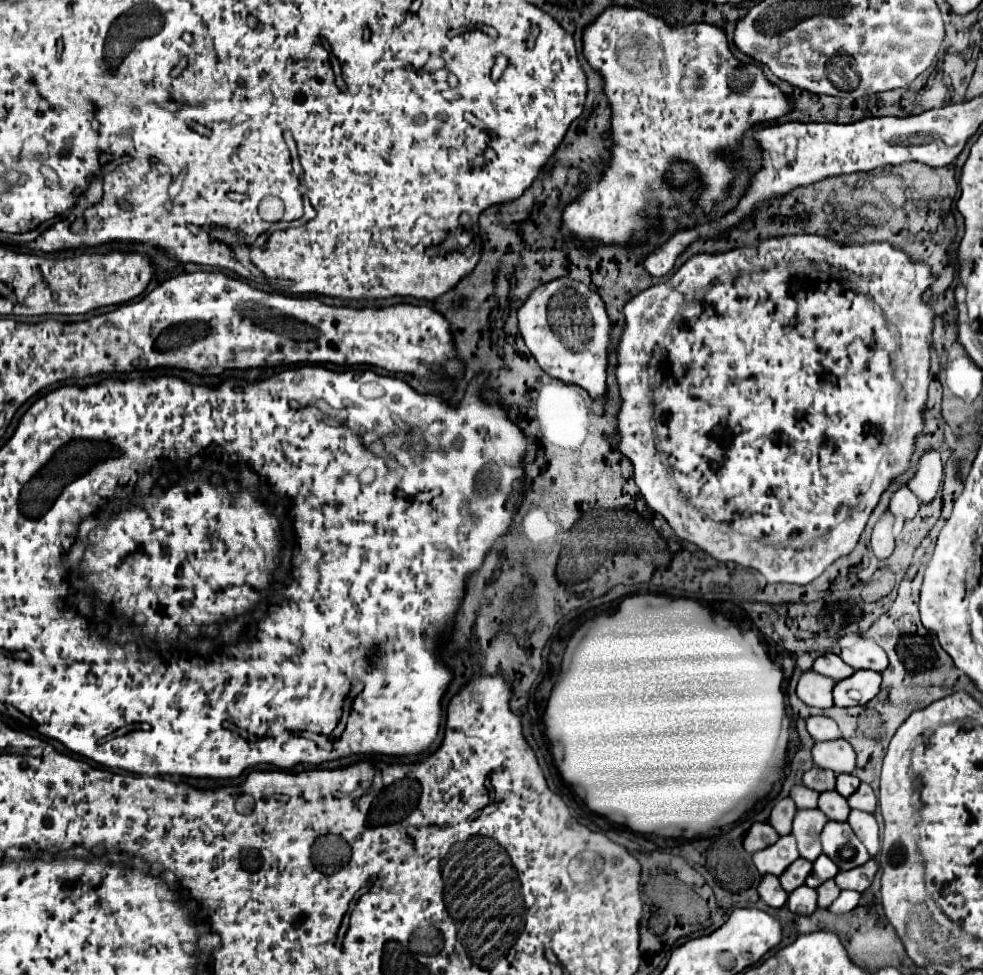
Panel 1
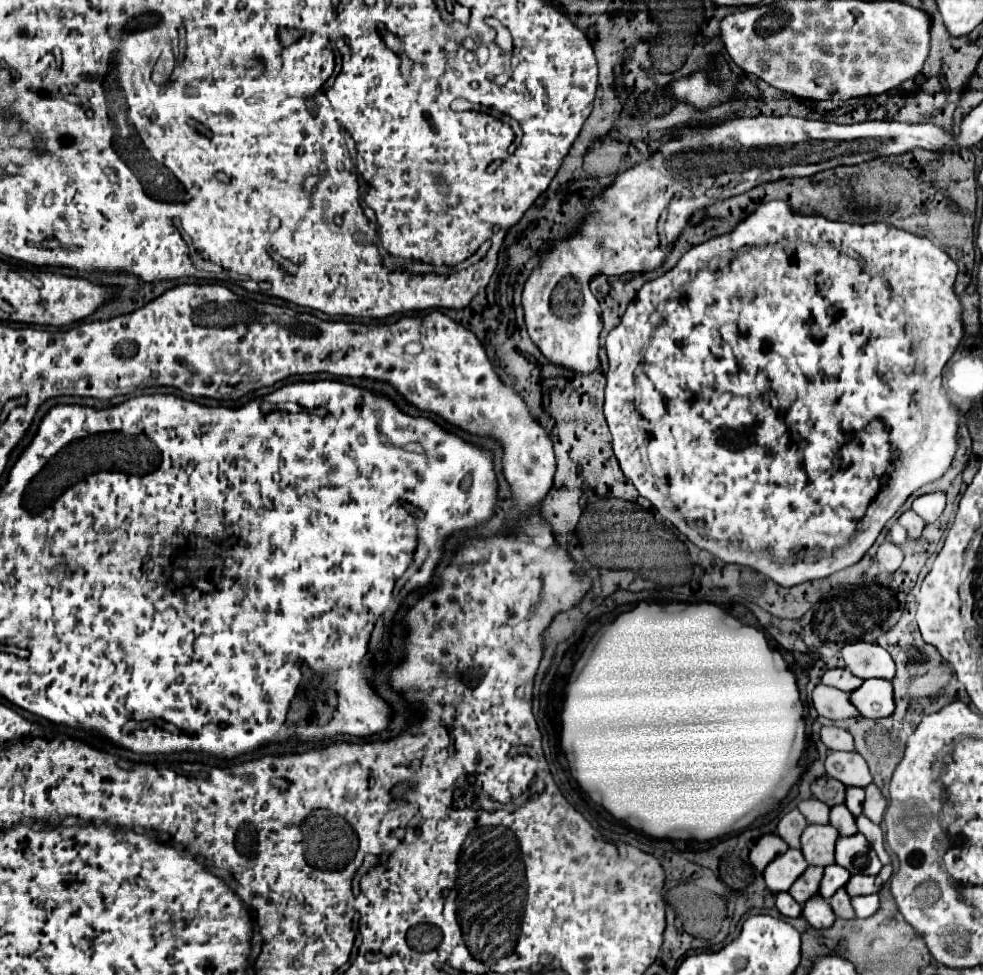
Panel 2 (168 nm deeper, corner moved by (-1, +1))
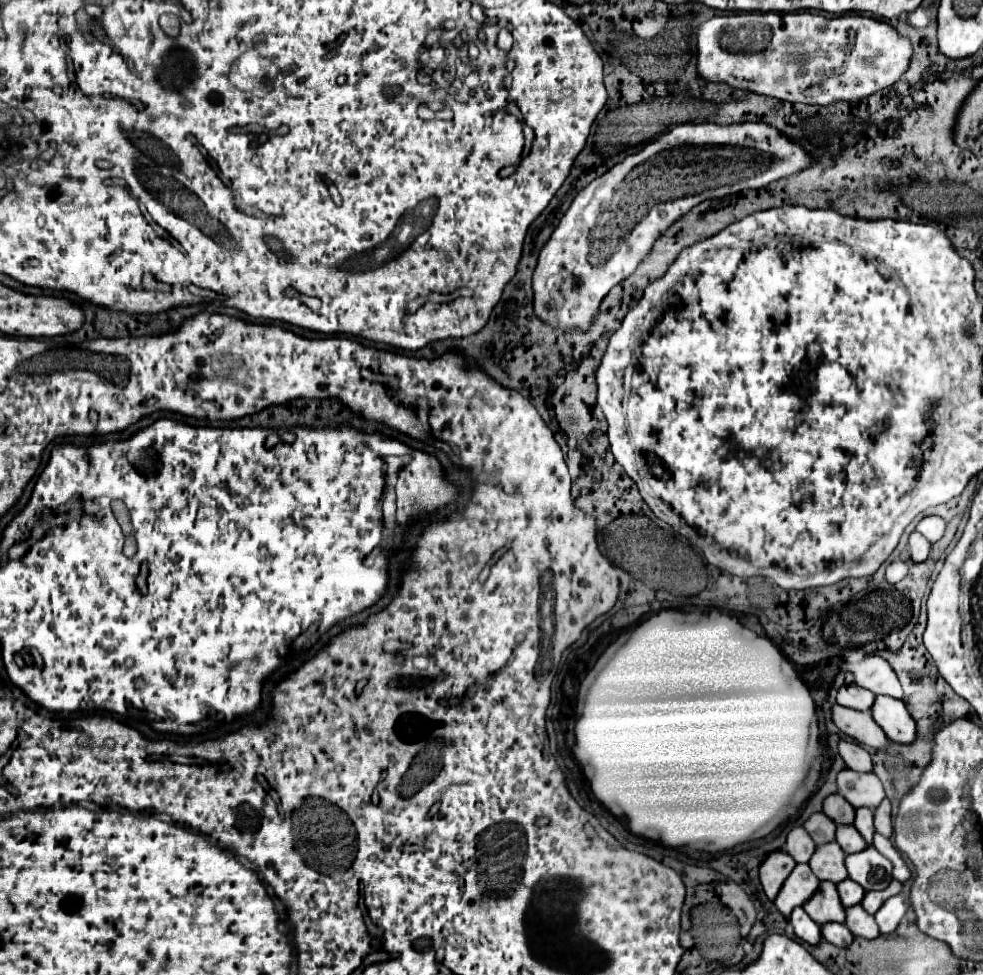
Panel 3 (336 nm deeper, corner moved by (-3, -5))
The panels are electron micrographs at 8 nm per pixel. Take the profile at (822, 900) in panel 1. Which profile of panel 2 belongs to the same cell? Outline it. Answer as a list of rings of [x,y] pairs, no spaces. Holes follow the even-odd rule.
[[[839,888],[839,890],[829,898],[829,904],[831,904],[835,916],[839,916],[839,918],[855,918],[855,912],[853,912],[853,908],[851,908],[851,904],[849,904],[849,894],[847,894],[843,888]]]

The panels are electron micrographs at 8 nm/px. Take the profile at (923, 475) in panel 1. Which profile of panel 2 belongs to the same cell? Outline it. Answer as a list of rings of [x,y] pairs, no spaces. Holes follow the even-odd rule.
[[[935,490],[929,494],[923,494],[913,500],[913,510],[925,520],[925,522],[935,522],[939,514],[945,508],[945,492]]]

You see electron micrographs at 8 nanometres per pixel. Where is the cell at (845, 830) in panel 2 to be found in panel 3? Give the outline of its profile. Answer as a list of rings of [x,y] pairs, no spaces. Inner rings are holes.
[[[837,826],[837,842],[845,854],[855,854],[867,848],[865,840],[855,830],[855,826]]]

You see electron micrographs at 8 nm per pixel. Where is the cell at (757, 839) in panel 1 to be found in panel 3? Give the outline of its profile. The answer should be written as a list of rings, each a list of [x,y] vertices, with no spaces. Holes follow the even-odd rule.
[[[771,852],[767,860],[759,868],[759,878],[763,884],[763,890],[767,898],[773,902],[775,894],[779,894],[783,882],[787,880],[787,874],[795,868],[795,860],[787,852]]]

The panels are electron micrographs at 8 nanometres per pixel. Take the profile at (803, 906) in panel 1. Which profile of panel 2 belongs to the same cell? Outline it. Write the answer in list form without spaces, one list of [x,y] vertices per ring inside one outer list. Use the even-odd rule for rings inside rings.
[[[811,896],[803,904],[803,914],[801,914],[813,928],[827,928],[833,924],[835,914],[831,912],[831,906],[821,898],[821,896]]]

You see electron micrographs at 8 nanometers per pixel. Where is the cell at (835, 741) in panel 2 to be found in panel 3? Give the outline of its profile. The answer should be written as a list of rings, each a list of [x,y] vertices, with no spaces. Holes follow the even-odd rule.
[[[841,742],[839,744],[839,752],[841,752],[841,758],[845,760],[847,768],[855,770],[855,772],[873,772],[873,760],[871,760],[871,754],[859,746],[859,744],[851,744],[851,742]]]

